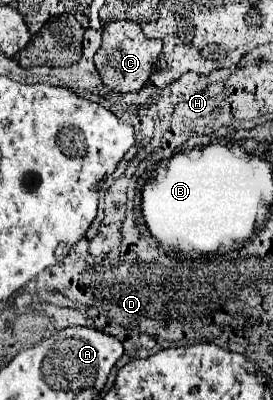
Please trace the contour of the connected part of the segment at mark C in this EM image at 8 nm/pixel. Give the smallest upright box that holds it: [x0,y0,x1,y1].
[95,21,161,93]

